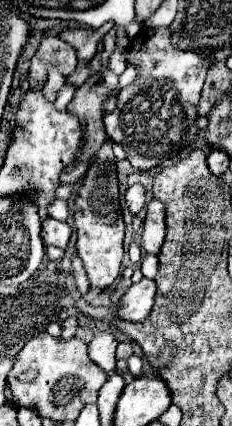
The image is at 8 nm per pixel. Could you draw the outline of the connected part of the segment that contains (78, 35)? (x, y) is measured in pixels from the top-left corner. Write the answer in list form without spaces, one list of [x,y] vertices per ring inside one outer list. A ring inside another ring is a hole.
[[[105,23],[101,29],[67,29],[61,33],[61,39],[69,41],[77,51],[79,59],[91,59],[97,53],[97,45],[101,43],[103,35],[113,27],[113,23]]]

